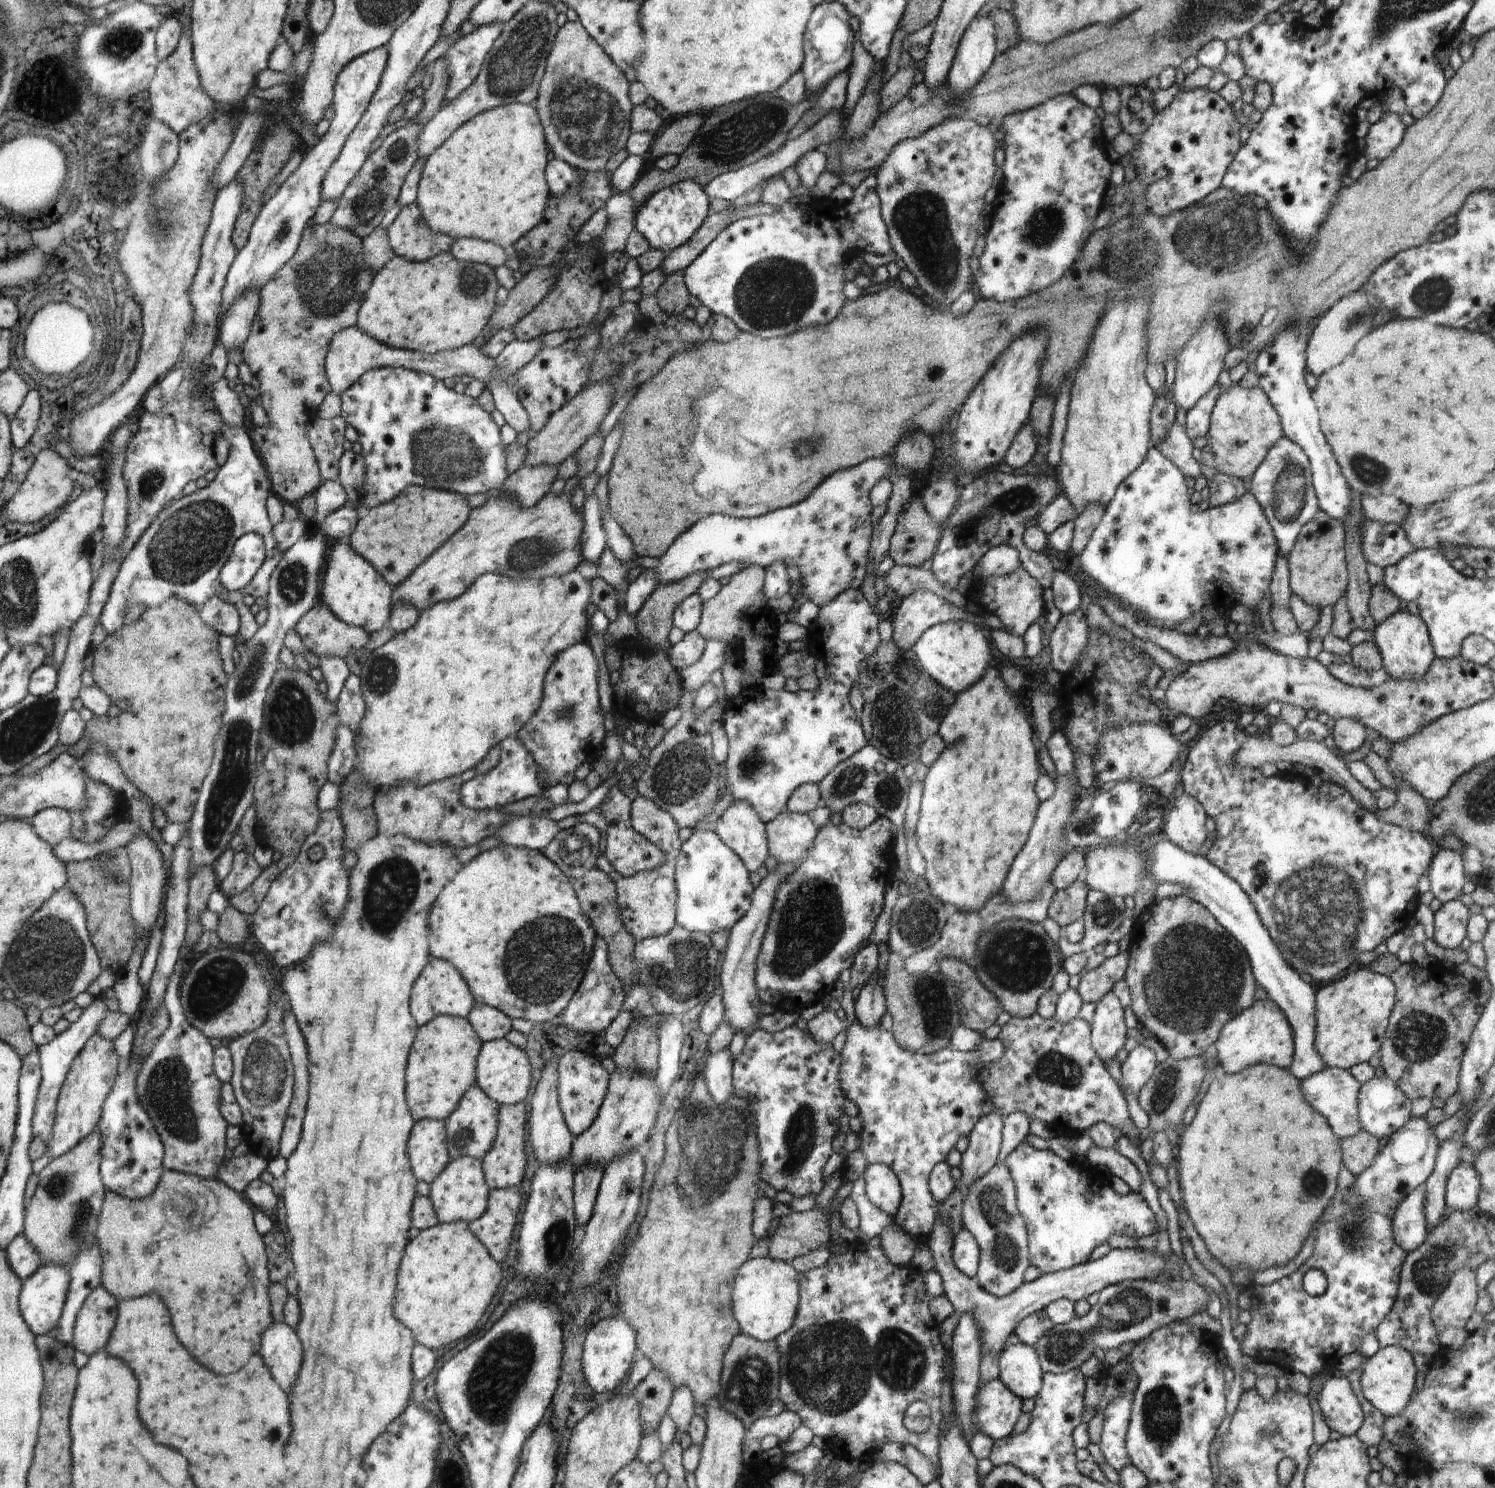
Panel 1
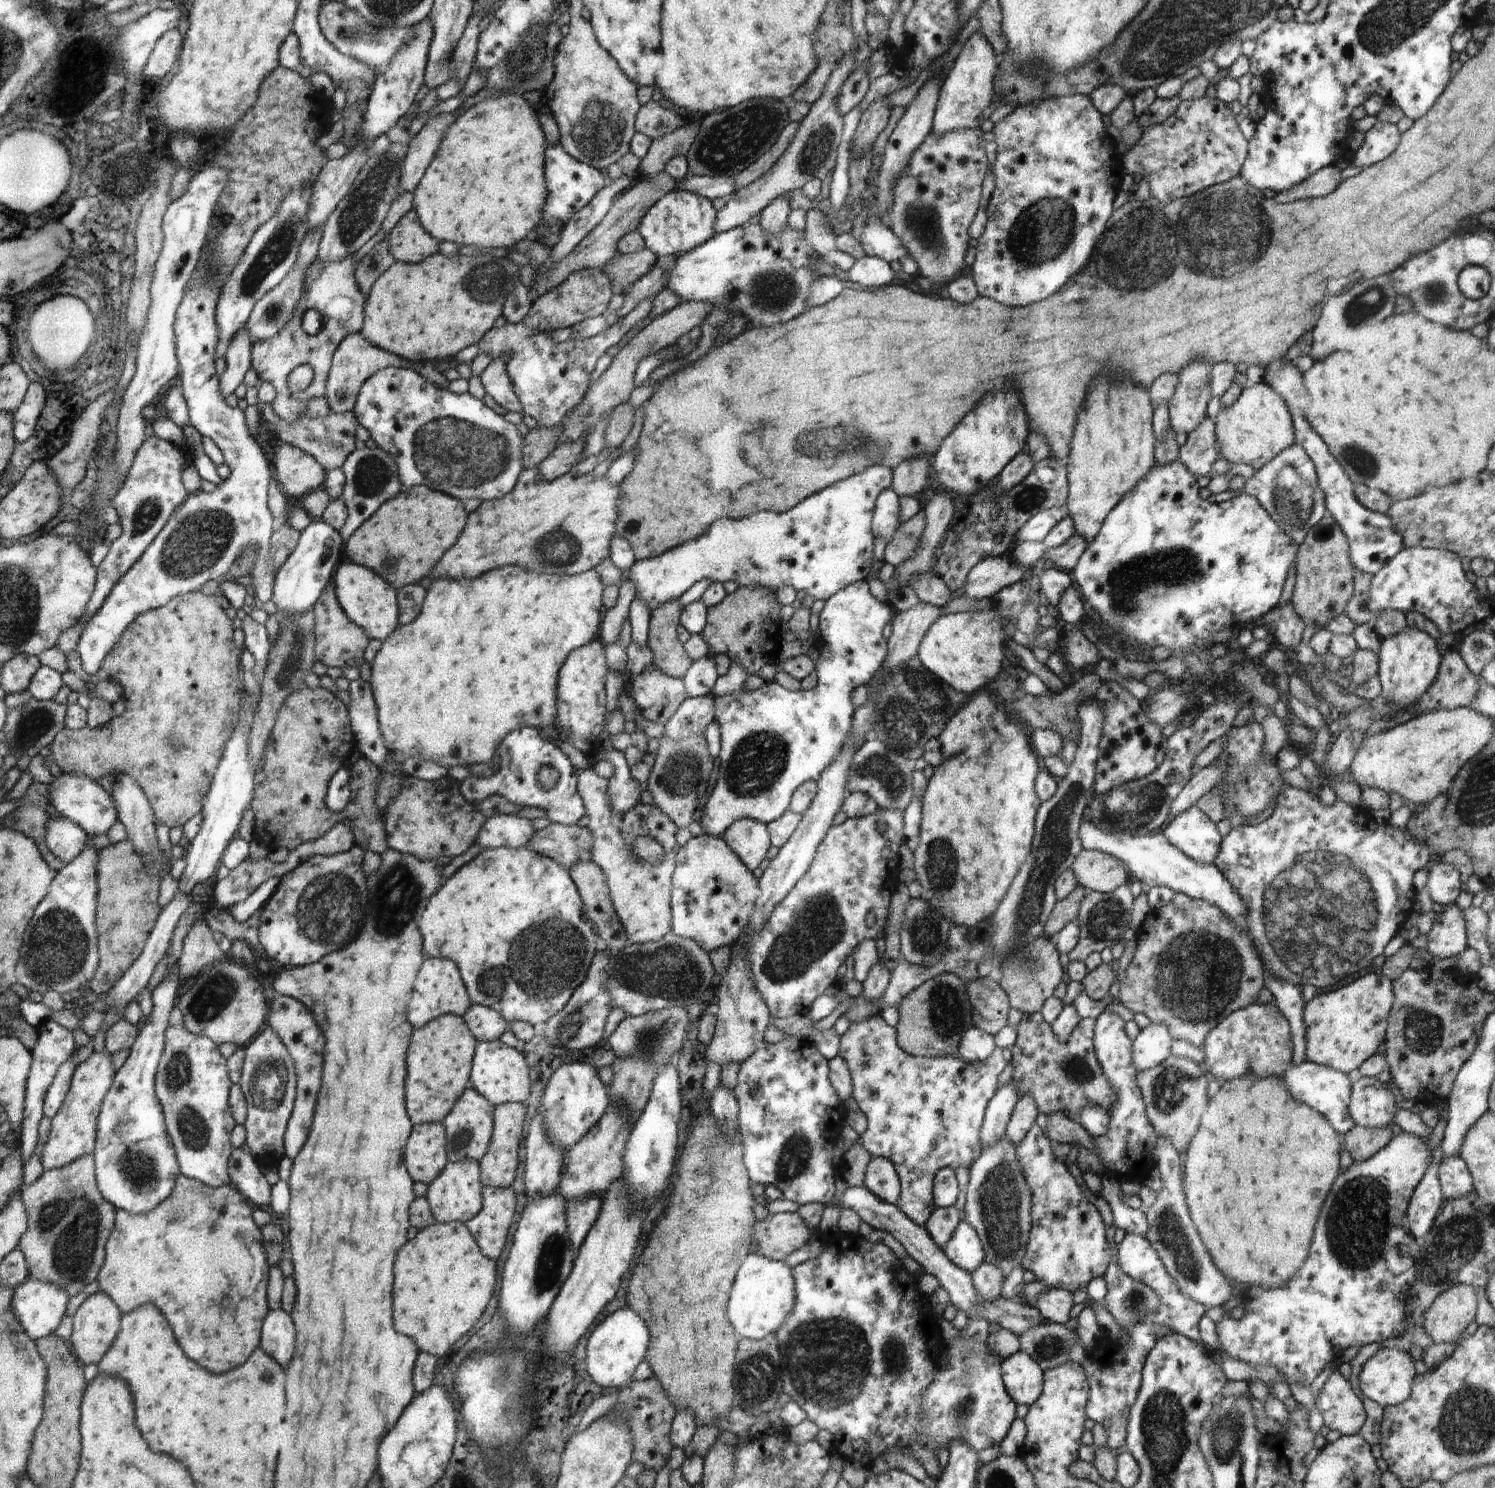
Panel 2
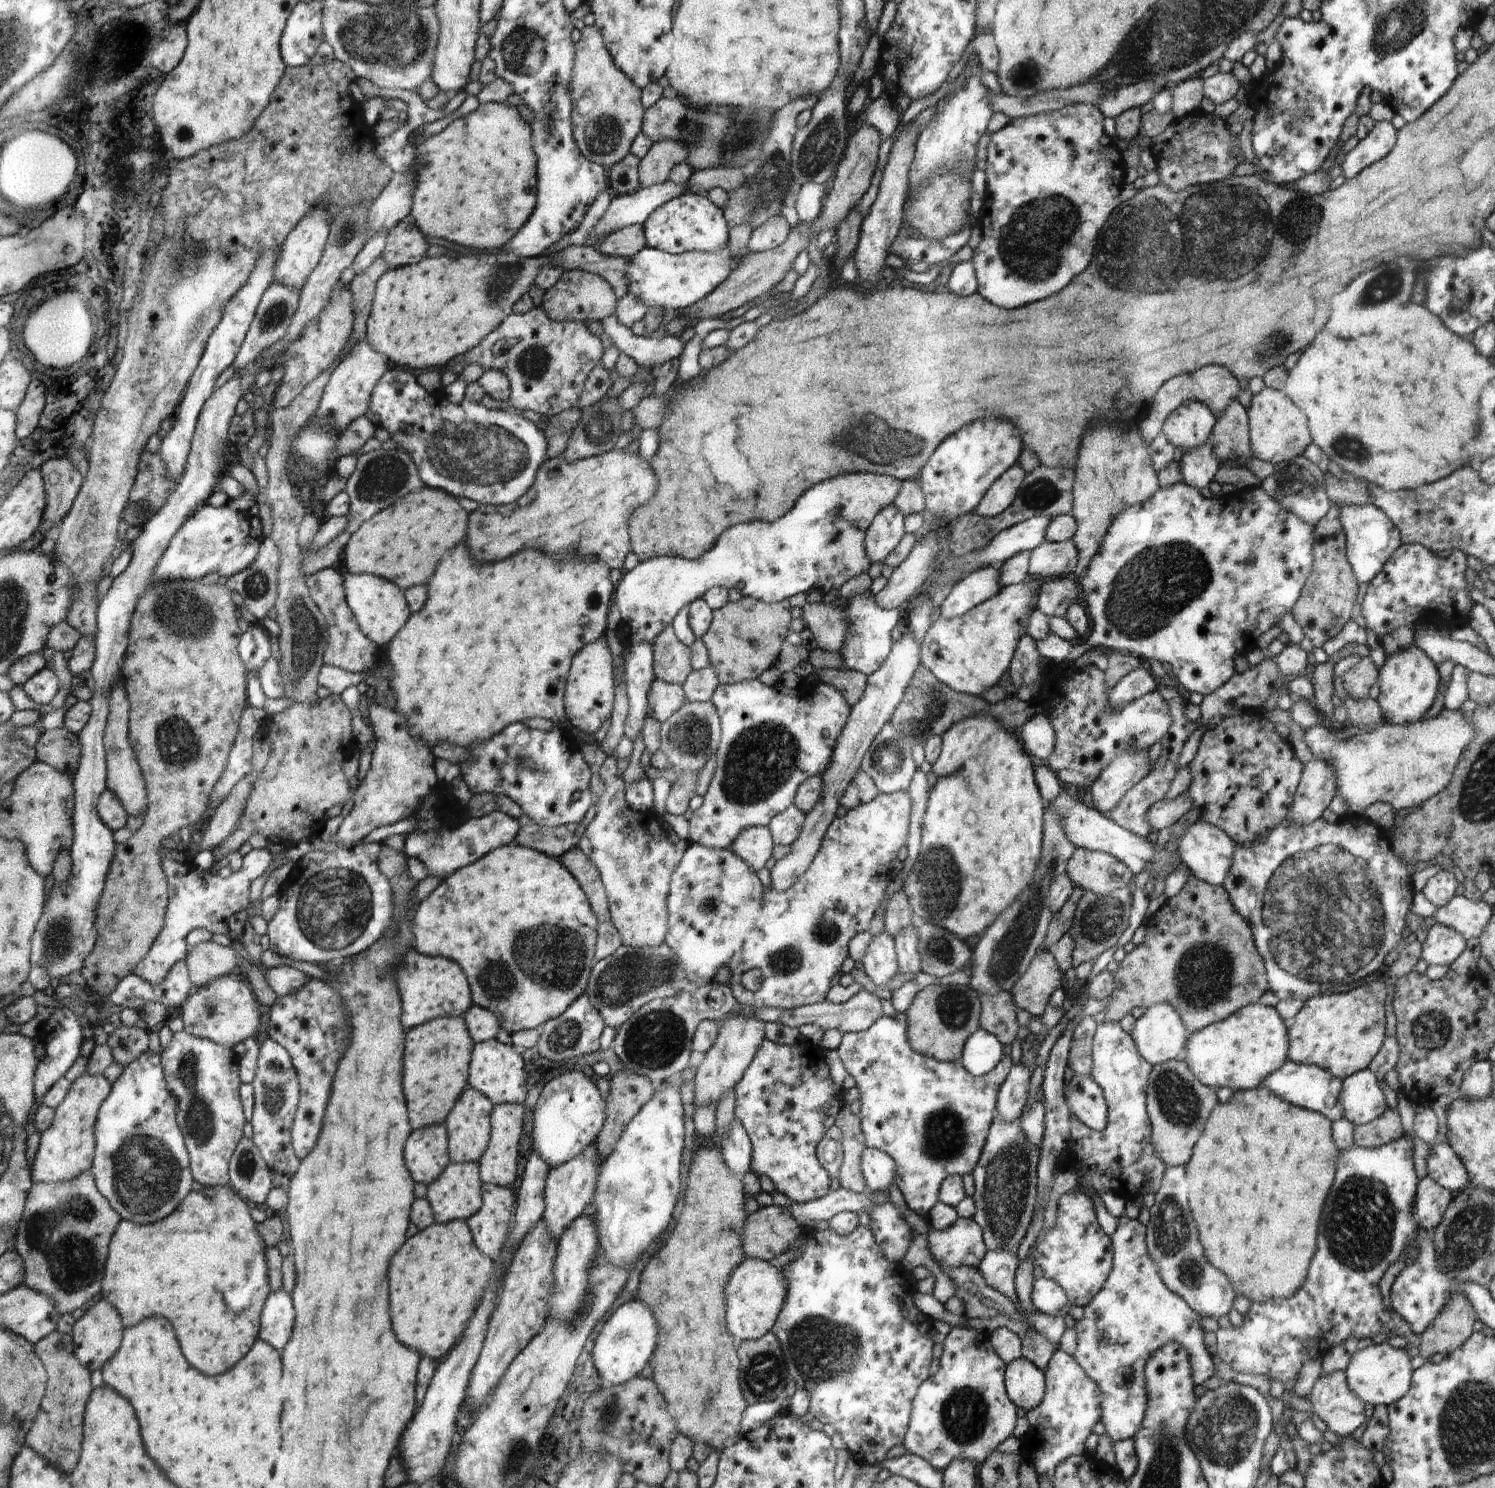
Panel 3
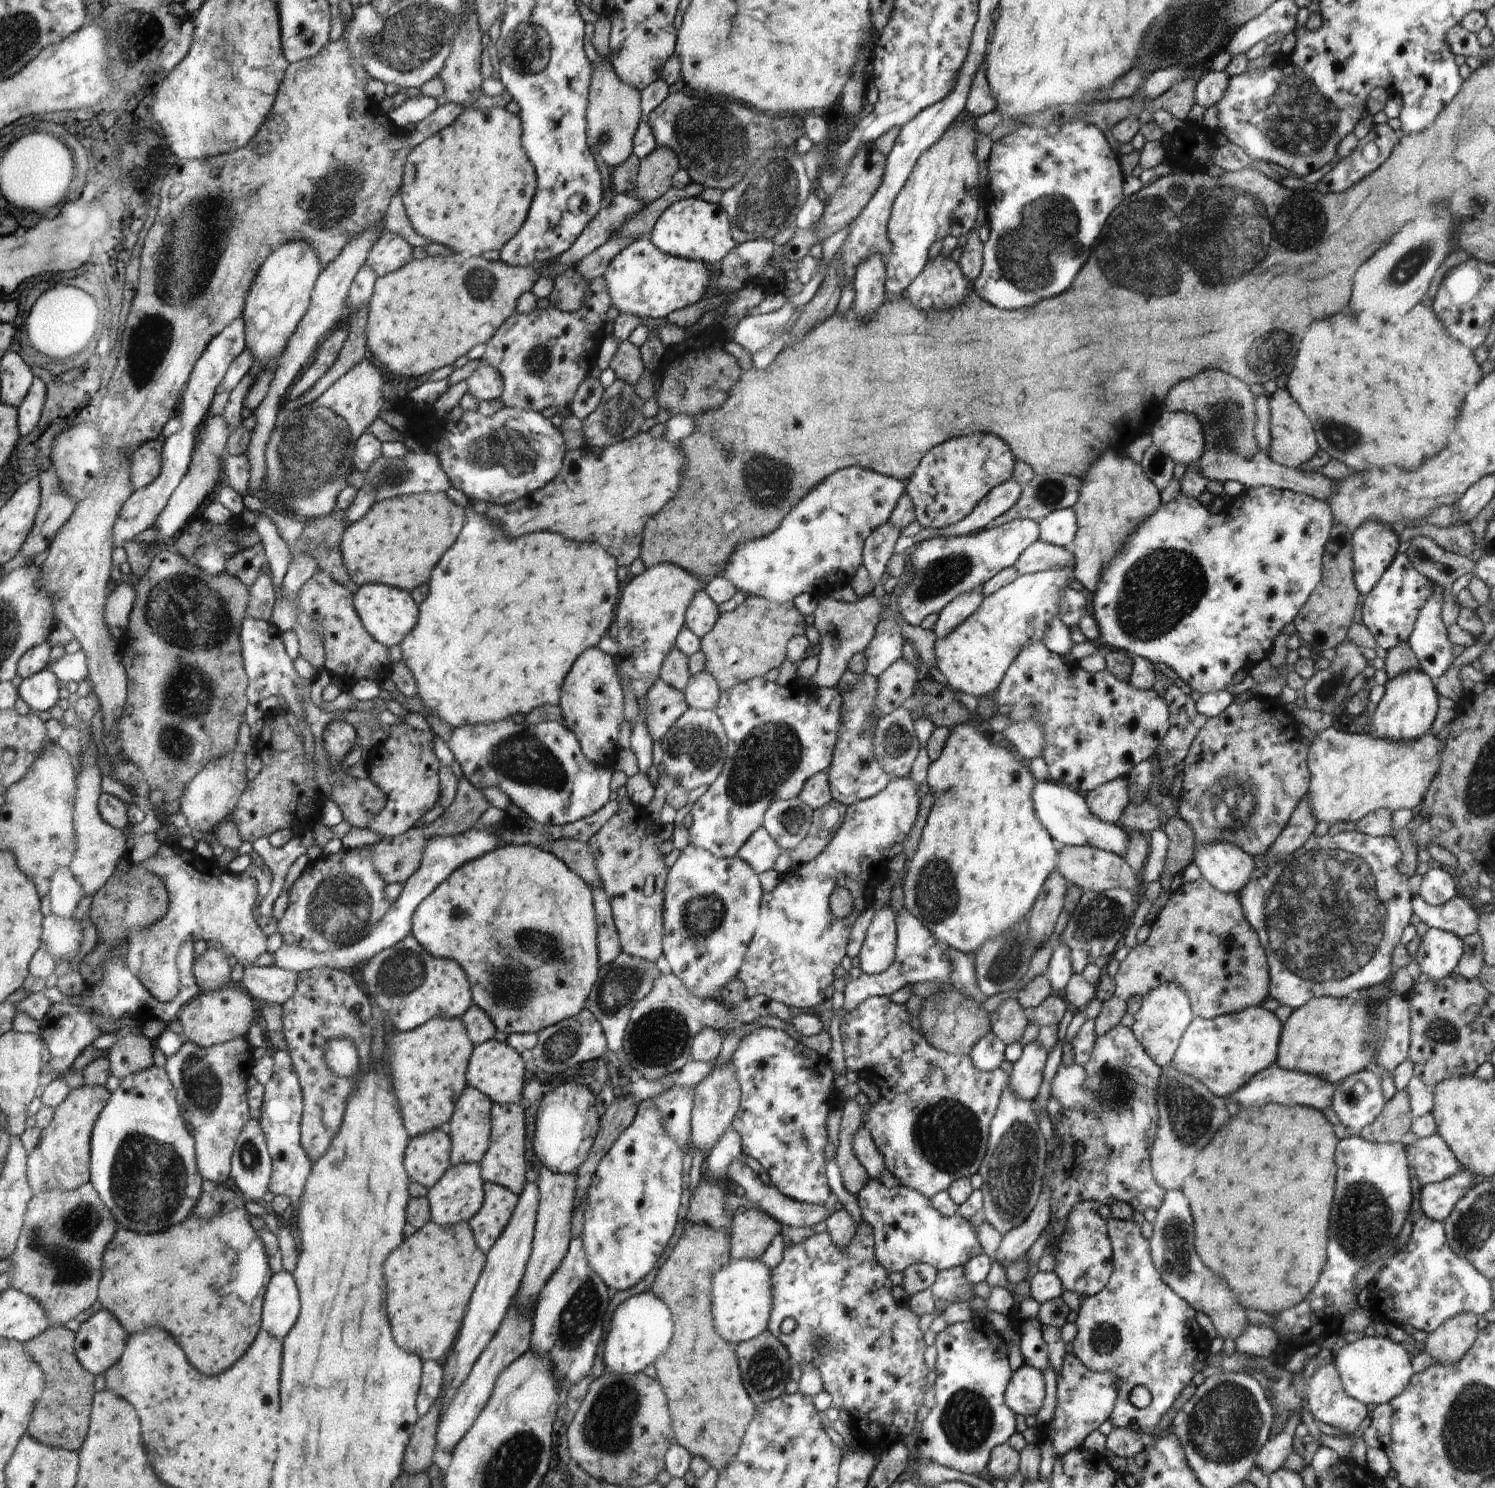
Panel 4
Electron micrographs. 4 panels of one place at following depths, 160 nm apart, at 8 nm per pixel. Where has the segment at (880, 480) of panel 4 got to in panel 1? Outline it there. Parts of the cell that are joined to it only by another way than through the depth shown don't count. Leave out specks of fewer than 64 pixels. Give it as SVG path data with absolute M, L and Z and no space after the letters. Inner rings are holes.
M890 458L868 459L855 467L836 471L836 474L824 479L824 484L819 484L806 499L790 507L749 519L728 518L724 514L706 516L704 520L700 520L700 524L696 524L696 528L683 532L671 544L670 550L660 557L660 565L654 571L659 578L659 584L686 579L695 572L712 570L724 563L743 562L745 566L756 565L766 569L775 560L782 559L787 566L798 566L804 580L805 600L814 602L816 606L830 603L844 591L860 589L867 574L865 566L874 525L871 519L874 506L869 501L869 492L877 480L889 477L892 469Z

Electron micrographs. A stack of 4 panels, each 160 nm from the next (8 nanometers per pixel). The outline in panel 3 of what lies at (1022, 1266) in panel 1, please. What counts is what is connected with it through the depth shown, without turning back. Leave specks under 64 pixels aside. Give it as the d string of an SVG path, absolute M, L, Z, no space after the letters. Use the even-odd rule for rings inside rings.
M996 1116L991 1124L990 1134L980 1155L979 1162L972 1171L975 1186L972 1200L975 1204L973 1219L983 1231L988 1251L1010 1251L1017 1254L1020 1240L1024 1238L1036 1204L1036 1162L1038 1148L1028 1142L1022 1122L1016 1119L1008 1122Z

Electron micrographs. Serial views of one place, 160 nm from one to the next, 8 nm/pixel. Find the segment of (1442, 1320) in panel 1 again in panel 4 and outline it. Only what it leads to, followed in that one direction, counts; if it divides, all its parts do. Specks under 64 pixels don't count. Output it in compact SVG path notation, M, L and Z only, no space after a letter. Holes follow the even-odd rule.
M1461 1312L1443 1322L1436 1330L1429 1332L1419 1346L1436 1363L1453 1365L1463 1358L1476 1340L1479 1319L1473 1312Z

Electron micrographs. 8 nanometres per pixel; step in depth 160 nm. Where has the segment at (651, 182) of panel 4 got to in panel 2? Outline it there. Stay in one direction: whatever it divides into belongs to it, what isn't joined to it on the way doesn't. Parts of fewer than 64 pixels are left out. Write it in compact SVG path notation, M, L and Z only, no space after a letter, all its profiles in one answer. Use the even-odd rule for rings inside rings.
M696 122L680 127L678 131L669 132L659 139L651 139L646 156L641 160L639 173L647 178L665 172L666 164L676 157L685 157L699 134Z

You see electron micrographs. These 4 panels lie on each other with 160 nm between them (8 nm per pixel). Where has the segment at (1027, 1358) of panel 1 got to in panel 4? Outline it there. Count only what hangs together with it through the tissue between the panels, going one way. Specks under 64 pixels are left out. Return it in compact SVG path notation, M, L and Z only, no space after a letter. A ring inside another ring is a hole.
M1028 1363L1016 1370L1016 1380L1008 1384L1008 1408L1027 1418L1036 1416L1046 1402L1046 1378Z

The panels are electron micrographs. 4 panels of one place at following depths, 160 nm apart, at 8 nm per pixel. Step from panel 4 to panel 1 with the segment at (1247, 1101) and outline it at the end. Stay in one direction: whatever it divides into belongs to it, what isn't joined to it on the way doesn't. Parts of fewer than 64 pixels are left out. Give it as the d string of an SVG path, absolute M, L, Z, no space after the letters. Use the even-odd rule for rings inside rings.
M1326 1067L1306 1077L1301 1082L1304 1098L1328 1121L1332 1132L1341 1138L1353 1137L1360 1132L1358 1097L1361 1084L1350 1074L1349 1069Z

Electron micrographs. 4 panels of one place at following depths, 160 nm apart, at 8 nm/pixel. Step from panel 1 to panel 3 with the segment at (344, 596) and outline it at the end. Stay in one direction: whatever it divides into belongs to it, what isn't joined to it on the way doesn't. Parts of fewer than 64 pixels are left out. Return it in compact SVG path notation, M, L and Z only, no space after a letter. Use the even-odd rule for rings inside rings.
M349 573L345 579L345 588L347 604L355 613L359 628L382 648L402 630L411 616L404 590L384 577L370 573Z

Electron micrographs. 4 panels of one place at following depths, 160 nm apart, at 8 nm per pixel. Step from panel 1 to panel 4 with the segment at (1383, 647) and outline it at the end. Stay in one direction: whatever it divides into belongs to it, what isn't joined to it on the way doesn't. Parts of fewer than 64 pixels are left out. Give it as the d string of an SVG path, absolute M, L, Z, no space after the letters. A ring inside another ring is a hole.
M1410 669L1398 673L1385 684L1382 700L1372 716L1370 734L1373 737L1399 741L1413 741L1430 730L1439 707L1435 682L1422 669Z

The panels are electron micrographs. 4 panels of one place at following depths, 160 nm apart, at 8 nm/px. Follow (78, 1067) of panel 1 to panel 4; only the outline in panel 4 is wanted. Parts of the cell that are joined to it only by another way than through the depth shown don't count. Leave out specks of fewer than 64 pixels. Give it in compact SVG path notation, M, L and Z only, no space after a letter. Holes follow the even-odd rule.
M85 1084L74 1089L57 1108L50 1126L43 1129L40 1146L30 1153L29 1180L36 1195L56 1189L75 1191L91 1182L95 1124L111 1102L113 1092L107 1085Z

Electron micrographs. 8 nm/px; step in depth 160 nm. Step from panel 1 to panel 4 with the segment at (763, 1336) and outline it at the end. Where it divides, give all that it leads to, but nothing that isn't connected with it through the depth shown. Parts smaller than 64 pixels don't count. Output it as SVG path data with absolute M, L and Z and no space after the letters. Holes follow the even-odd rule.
M736 1259L714 1276L714 1319L716 1332L732 1344L755 1338L767 1330L774 1310L774 1284L771 1268L760 1259Z

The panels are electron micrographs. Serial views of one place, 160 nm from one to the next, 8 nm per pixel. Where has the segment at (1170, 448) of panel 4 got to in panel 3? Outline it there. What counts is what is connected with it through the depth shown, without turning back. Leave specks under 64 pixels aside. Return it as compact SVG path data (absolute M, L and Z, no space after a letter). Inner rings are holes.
M1190 399L1166 417L1161 430L1174 448L1181 448L1185 453L1211 436L1216 421L1217 418L1208 405Z

